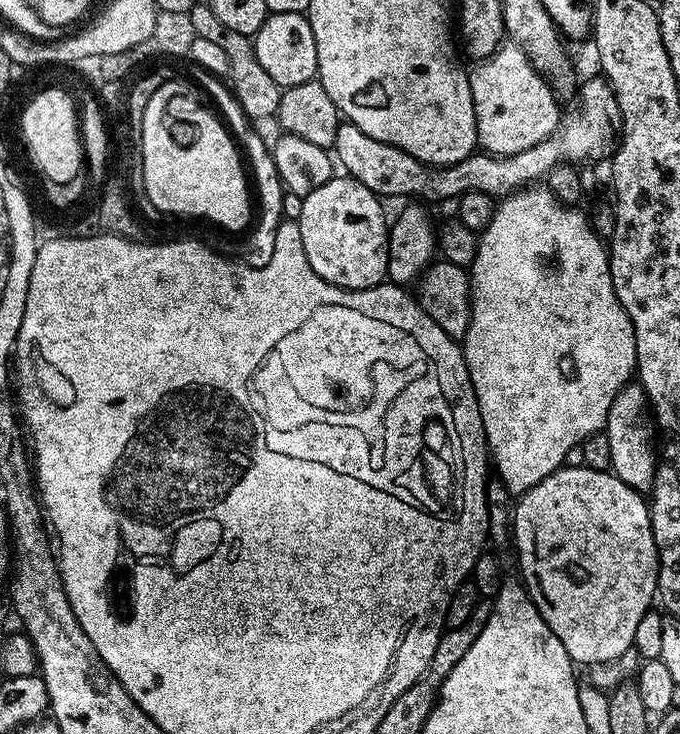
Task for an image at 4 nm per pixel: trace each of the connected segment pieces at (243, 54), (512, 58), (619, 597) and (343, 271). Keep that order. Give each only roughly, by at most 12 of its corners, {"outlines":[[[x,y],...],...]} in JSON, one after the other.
{"outlines":[[[197,2],[197,36],[229,63],[232,94],[249,121],[275,117],[282,89],[255,43]],[[511,42],[468,81],[476,139],[494,156],[561,123],[549,83]],[[562,467],[515,501],[528,597],[573,665],[657,599],[650,504]],[[336,174],[302,199],[302,246],[339,288],[388,275],[381,197]]]}

